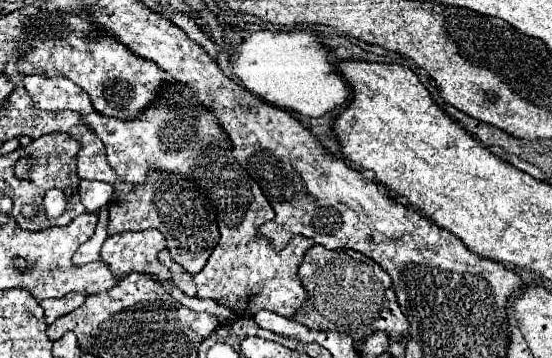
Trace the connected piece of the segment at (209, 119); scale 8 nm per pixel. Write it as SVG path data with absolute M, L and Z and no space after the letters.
M24 75L22 85L38 109L78 111L86 127L90 127L90 131L102 139L108 163L122 181L142 185L146 183L150 171L158 171L188 177L206 193L216 211L220 241L204 269L194 275L198 297L230 305L240 317L252 317L258 309L292 317L300 309L306 293L298 277L298 265L304 251L314 241L294 235L284 249L276 251L272 241L260 235L260 227L274 219L274 209L270 207L258 183L250 179L246 169L232 157L230 137L214 111L198 103L196 93L188 85L180 81L162 83L162 95L158 95L134 119L100 115L92 107L86 91L66 77Z

